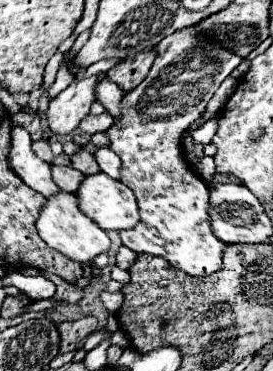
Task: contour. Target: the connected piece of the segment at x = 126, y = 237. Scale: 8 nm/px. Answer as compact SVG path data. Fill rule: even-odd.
M194 27L180 29L178 33L168 35L162 43L156 45L156 51L158 51L158 57L150 73L132 93L126 93L122 97L120 101L122 115L106 131L110 139L108 149L114 151L122 161L120 181L134 191L138 199L138 209L140 209L140 223L134 229L118 231L118 233L122 243L132 251L164 257L176 269L192 277L204 277L204 275L216 273L222 267L222 253L226 243L220 243L220 239L216 239L210 225L208 183L204 183L194 173L190 163L184 159L180 143L182 143L182 133L204 113L206 103L216 93L218 85L232 73L232 69L242 61L242 57L204 41Z

